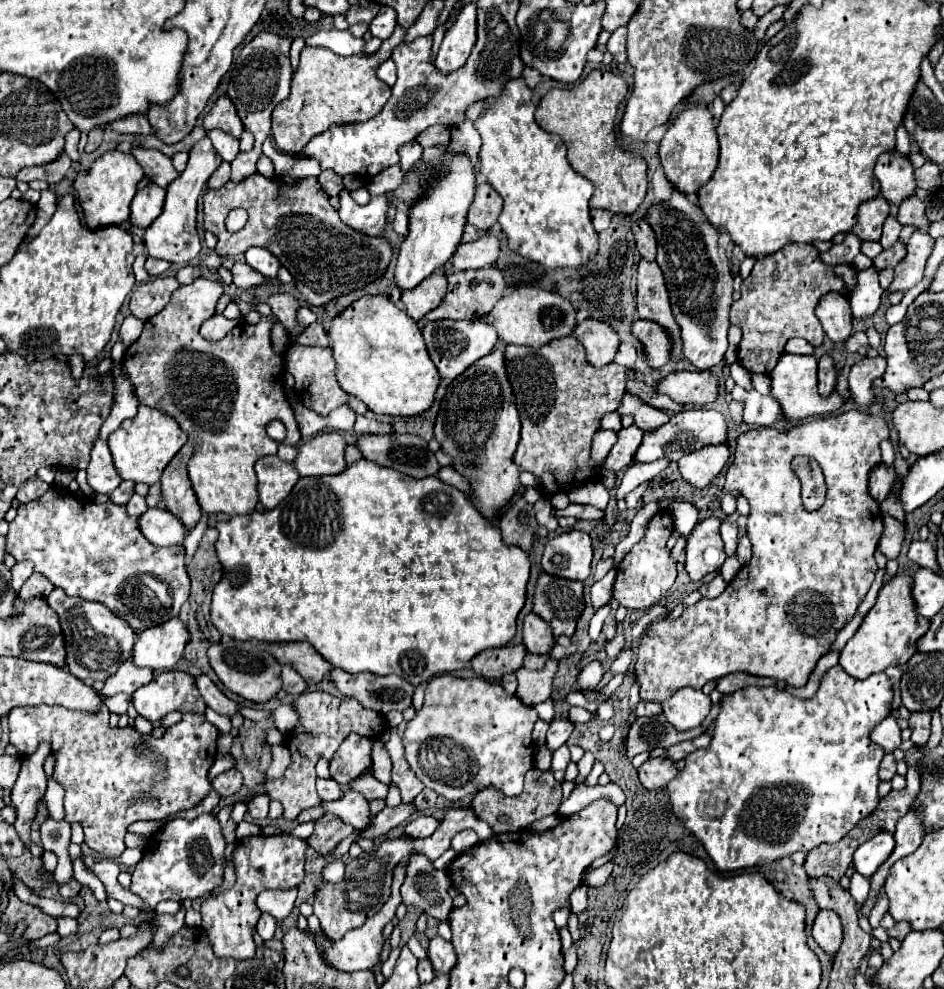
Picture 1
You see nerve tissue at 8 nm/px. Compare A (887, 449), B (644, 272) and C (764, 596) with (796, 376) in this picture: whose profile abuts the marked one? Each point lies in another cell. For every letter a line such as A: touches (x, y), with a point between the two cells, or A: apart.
A: apart
B: apart
C: touches (823, 415)

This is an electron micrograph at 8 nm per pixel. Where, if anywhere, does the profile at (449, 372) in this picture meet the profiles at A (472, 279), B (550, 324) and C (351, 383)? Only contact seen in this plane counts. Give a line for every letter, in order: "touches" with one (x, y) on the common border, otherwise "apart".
A: touches (455, 319)
B: touches (492, 326)
C: touches (429, 356)

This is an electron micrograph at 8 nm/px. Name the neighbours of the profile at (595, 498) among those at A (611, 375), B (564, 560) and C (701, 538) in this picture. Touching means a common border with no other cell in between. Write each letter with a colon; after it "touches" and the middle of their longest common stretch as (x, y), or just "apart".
A: touches (588, 481)
B: apart
C: apart

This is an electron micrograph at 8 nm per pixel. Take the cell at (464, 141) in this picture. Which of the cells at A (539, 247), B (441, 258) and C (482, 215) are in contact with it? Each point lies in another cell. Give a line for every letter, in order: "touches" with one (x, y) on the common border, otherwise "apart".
A: touches (480, 141)
B: touches (462, 151)
C: apart

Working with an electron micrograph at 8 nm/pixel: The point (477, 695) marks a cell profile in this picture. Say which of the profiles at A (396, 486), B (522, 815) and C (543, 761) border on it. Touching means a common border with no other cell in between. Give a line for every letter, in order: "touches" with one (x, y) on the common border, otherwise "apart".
A: touches (438, 675)
B: touches (503, 792)
C: touches (532, 757)

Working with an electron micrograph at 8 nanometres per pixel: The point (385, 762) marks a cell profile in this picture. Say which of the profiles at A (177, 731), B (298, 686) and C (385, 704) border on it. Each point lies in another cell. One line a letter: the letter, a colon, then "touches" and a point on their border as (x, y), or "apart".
A: apart
B: apart
C: apart

